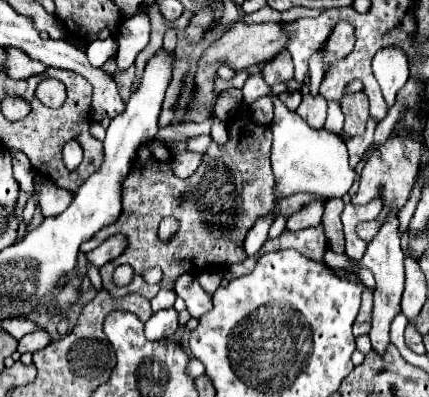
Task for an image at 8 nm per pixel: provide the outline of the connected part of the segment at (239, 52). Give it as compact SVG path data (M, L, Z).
M235 22L215 44L211 44L205 54L199 60L197 66L197 90L195 90L195 98L185 114L185 120L193 120L193 122L203 122L207 120L207 112L209 108L215 104L215 94L213 94L213 82L217 78L217 68L221 64L231 66L233 70L243 70L255 64L265 64L271 62L283 48L287 46L287 32L283 30L281 24L277 22L261 22L261 24L245 24L245 22Z

